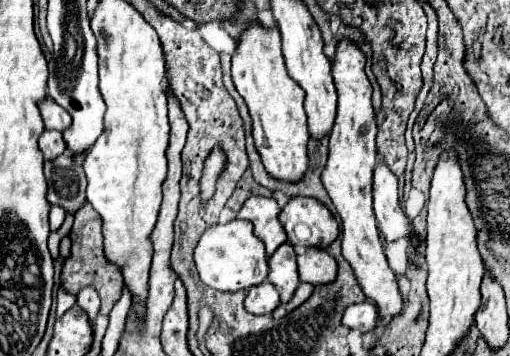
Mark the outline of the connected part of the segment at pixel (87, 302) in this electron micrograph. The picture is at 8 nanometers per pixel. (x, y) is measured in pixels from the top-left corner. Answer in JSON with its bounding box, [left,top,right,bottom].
[76,287,100,321]

